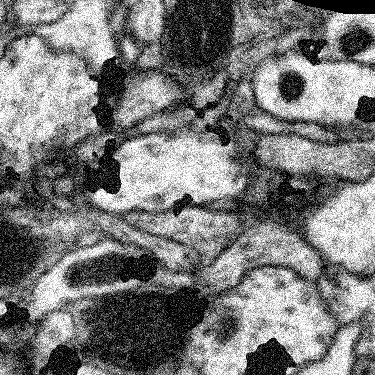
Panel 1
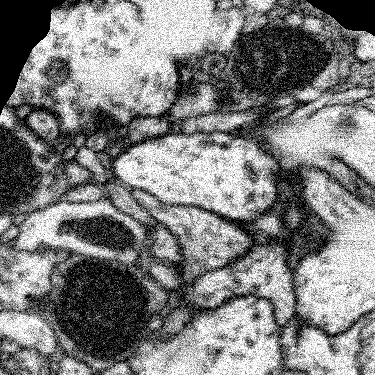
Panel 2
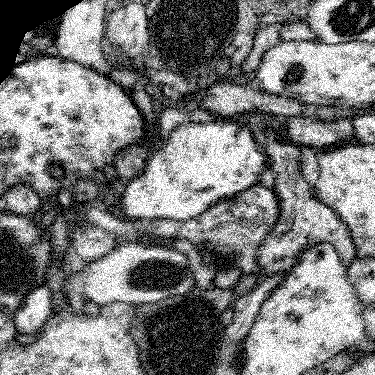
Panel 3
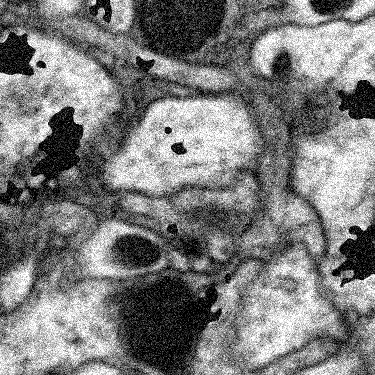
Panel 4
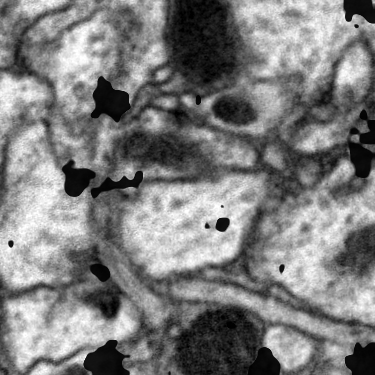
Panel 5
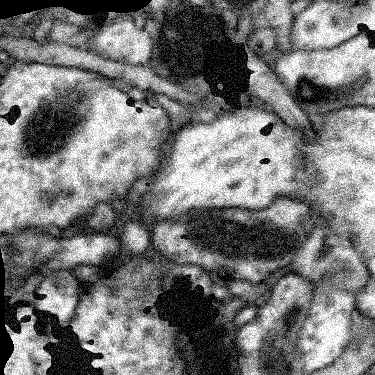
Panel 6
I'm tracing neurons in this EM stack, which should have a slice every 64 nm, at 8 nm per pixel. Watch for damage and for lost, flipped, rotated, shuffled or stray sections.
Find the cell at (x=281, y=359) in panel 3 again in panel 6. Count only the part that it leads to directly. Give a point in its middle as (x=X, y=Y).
(x=327, y=332)

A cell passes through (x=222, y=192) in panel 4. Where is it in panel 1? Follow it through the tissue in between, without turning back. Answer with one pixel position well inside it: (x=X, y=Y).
(x=205, y=231)

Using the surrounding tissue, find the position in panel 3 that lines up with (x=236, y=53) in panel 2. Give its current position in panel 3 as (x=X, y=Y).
(x=156, y=35)

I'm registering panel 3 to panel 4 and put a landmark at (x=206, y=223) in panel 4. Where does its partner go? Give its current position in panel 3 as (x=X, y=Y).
(x=238, y=235)

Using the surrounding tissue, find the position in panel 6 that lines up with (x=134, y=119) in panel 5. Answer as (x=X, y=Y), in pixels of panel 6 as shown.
(x=271, y=270)

